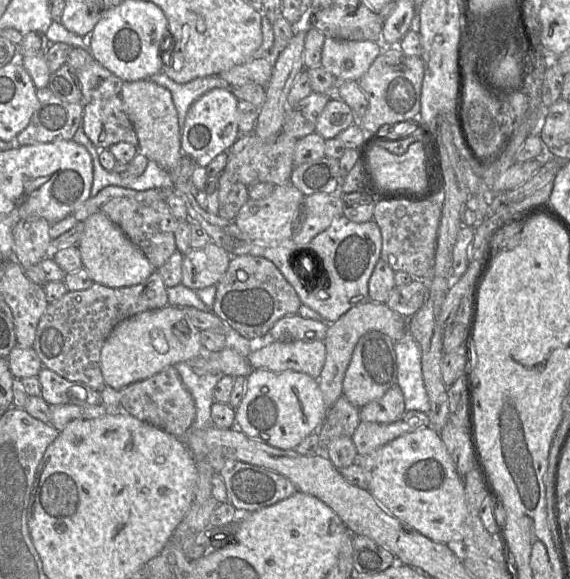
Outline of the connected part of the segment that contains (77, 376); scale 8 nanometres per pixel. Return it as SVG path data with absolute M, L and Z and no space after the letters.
M157 270L144 282L129 287L111 288L94 282L88 289L68 291L59 300L48 304L39 320L32 347L43 367L56 372L67 380L84 382L100 393L106 387L101 371L101 349L111 331L127 318L144 311L161 309L166 305L168 305L167 288Z

